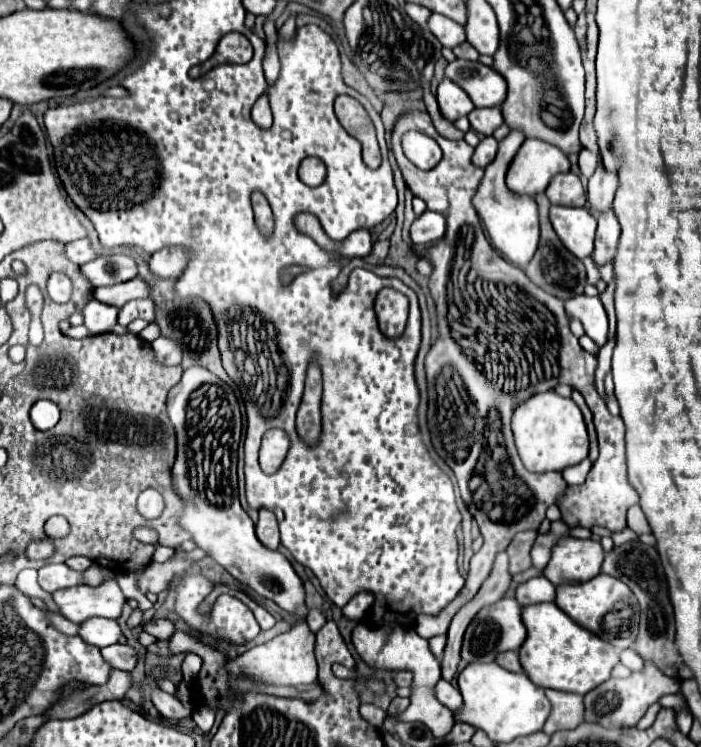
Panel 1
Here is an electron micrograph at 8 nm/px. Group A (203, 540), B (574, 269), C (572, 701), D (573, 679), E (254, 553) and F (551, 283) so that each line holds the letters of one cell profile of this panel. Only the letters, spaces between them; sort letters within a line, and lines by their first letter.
A E
B F
C
D

